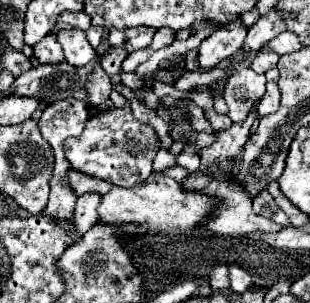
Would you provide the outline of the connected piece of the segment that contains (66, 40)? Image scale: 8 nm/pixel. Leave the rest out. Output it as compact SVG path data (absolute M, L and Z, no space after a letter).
M73 28L73 30L63 30L59 32L59 42L65 52L65 60L73 66L85 66L89 60L97 56L95 48L89 44L87 36L83 30Z

